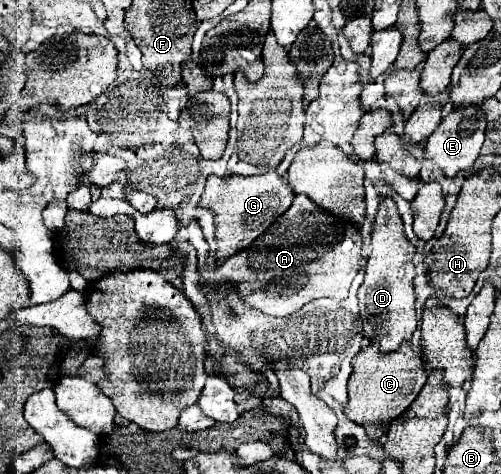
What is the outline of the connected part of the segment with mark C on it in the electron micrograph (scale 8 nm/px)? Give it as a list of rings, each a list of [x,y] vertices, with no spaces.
[[[404,340],[402,346],[394,352],[380,352],[378,342],[372,342],[370,346],[362,348],[354,356],[352,364],[354,364],[354,372],[352,378],[348,380],[350,400],[346,406],[348,418],[366,426],[368,438],[380,440],[386,434],[390,422],[396,420],[410,406],[416,394],[420,394],[428,378],[422,352],[416,350],[410,340]]]

